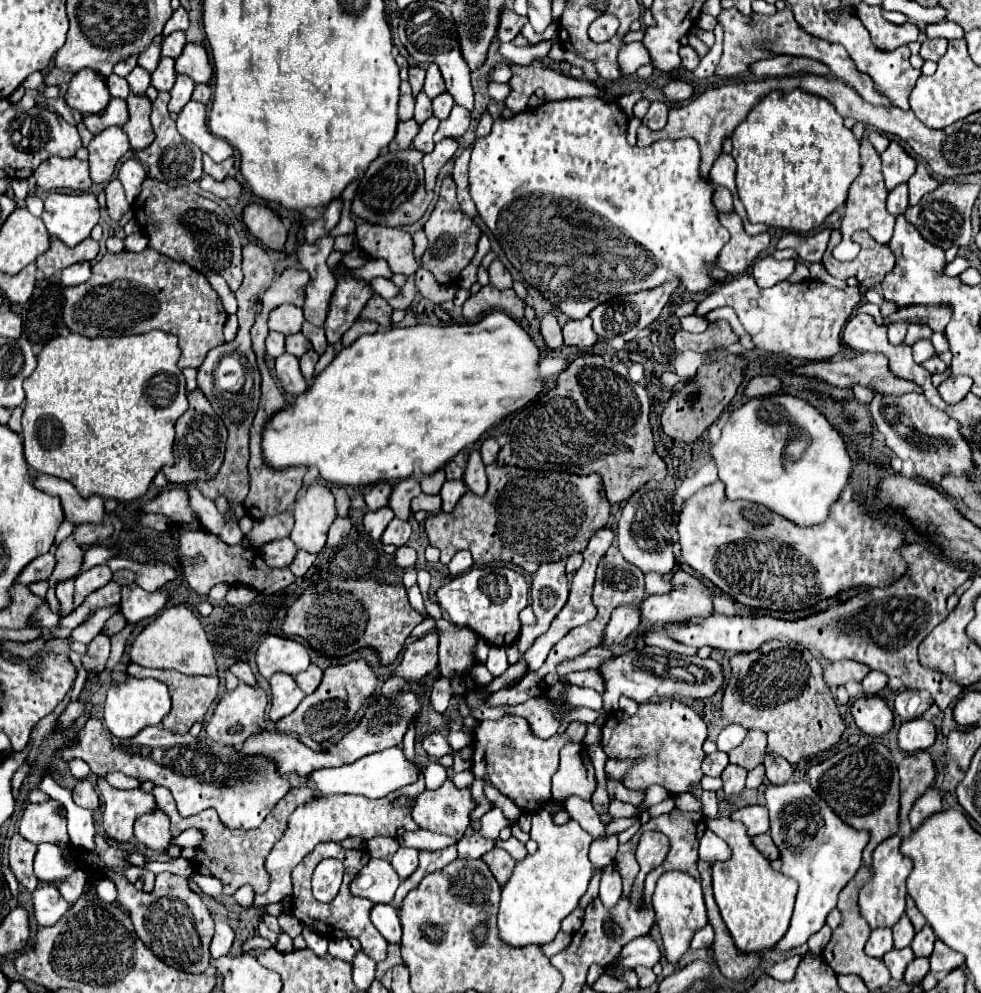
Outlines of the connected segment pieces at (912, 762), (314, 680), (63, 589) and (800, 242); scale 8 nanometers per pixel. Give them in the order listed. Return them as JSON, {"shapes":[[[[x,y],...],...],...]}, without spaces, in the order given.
{"shapes":[[[[926,751],[904,757],[898,765],[900,773],[900,821],[908,819],[908,813],[916,799],[920,799],[934,783],[934,763]]],[[[312,663],[306,671],[298,673],[294,679],[296,679],[296,683],[300,685],[300,689],[302,689],[306,695],[310,695],[310,693],[314,693],[314,691],[318,689],[318,685],[320,685],[320,681],[322,681],[322,669]]],[[[72,577],[56,583],[56,597],[58,597],[60,605],[62,605],[62,615],[68,615],[74,609],[72,593],[74,593],[74,579]]],[[[822,229],[818,233],[802,235],[802,233],[788,233],[778,241],[778,249],[796,249],[800,263],[820,263],[822,255],[828,247],[830,229]]]]}

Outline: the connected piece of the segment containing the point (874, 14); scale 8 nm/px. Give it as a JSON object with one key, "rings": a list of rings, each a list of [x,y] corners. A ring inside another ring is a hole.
{"rings":[[[860,3],[856,7],[856,15],[862,19],[866,29],[872,35],[872,41],[878,49],[884,51],[894,51],[896,47],[902,47],[910,41],[918,39],[918,27],[912,23],[896,25],[884,19],[880,7],[870,7],[866,3]]]}

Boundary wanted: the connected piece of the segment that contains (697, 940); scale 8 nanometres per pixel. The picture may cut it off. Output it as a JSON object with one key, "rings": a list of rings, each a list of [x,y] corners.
{"rings":[[[706,925],[704,929],[700,929],[694,939],[692,939],[692,949],[698,949],[698,947],[710,947],[714,943],[714,929],[712,925]]]}

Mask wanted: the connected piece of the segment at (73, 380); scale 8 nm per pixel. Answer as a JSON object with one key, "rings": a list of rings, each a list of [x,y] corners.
{"rings":[[[150,331],[142,335],[128,335],[128,337],[84,337],[80,333],[70,333],[66,337],[56,337],[54,341],[48,341],[44,349],[38,353],[38,367],[24,381],[26,403],[22,415],[22,435],[24,435],[24,457],[28,465],[38,473],[46,473],[70,481],[78,489],[78,493],[82,493],[82,497],[90,497],[96,493],[104,499],[114,497],[120,501],[132,501],[144,495],[154,475],[162,469],[162,465],[174,463],[174,437],[176,437],[174,425],[178,417],[182,417],[184,411],[188,409],[186,379],[182,375],[182,369],[178,367],[178,359],[180,359],[178,337],[162,331]]]}

